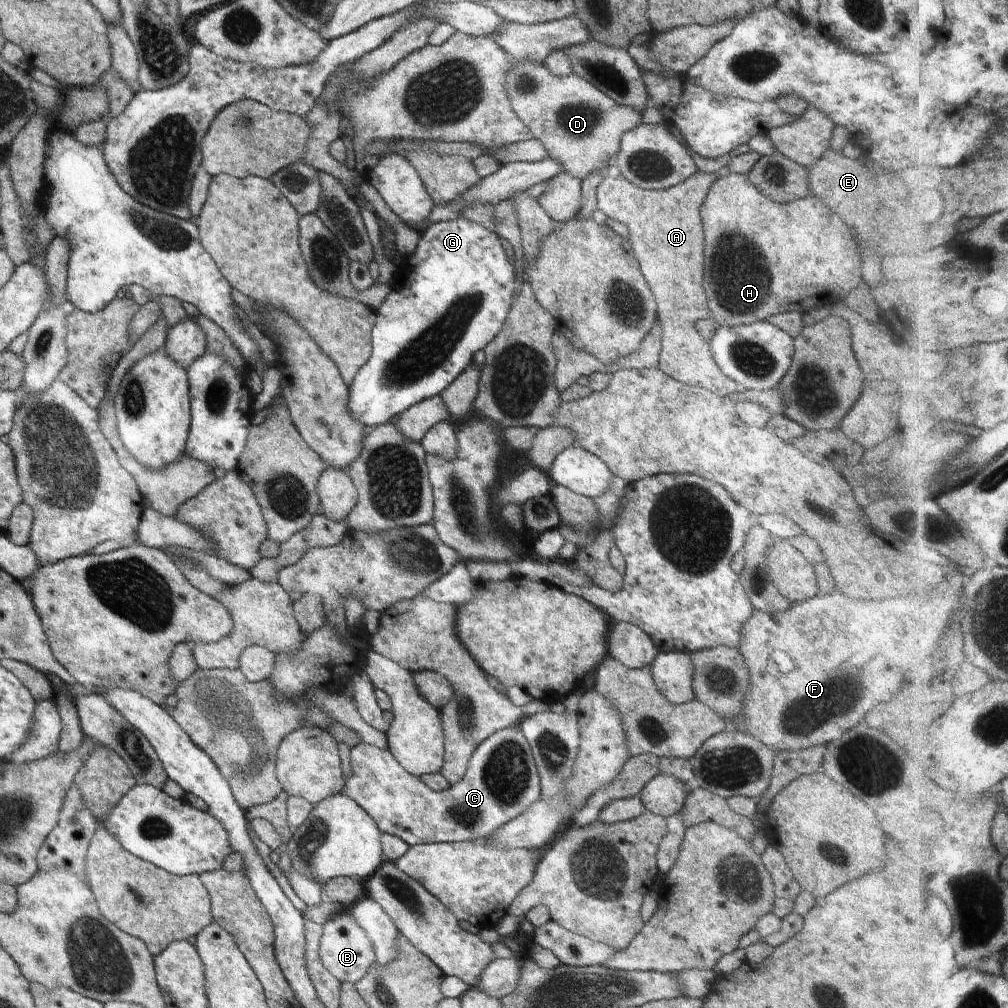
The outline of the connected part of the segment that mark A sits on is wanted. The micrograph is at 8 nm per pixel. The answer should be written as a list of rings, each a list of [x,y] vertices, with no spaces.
[[[615,163],[609,164],[605,170],[603,181],[597,188],[598,209],[602,210],[606,216],[616,219],[629,228],[628,240],[635,252],[635,257],[638,259],[641,273],[654,295],[657,304],[658,322],[663,330],[659,365],[657,367],[674,380],[693,387],[702,387],[716,393],[718,396],[726,398],[734,397],[736,394],[740,395],[745,391],[745,388],[730,380],[718,368],[712,356],[709,342],[695,328],[697,320],[709,318],[714,321],[715,318],[712,311],[709,310],[708,297],[703,287],[705,234],[703,233],[703,222],[699,210],[712,183],[719,176],[730,173],[728,166],[722,167],[715,173],[698,171],[688,177],[688,180],[665,191],[651,191],[632,184],[625,179]]]

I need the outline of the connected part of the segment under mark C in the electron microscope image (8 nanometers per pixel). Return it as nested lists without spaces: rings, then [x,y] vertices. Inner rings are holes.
[[[518,725],[496,731],[481,742],[472,753],[462,780],[439,793],[430,790],[420,777],[404,770],[387,748],[378,749],[366,743],[352,747],[351,767],[352,774],[346,778],[344,794],[372,817],[382,833],[397,836],[410,847],[421,844],[487,840],[507,822],[524,814],[532,803],[540,799],[541,795],[537,763]]]

